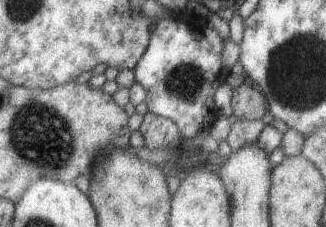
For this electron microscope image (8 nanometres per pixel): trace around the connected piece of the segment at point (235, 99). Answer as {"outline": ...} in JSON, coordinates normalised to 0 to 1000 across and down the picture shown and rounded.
{"outline":[[[761,352],[715,388],[709,476],[730,529],[767,533],[822,515],[819,458],[794,392]]]}

